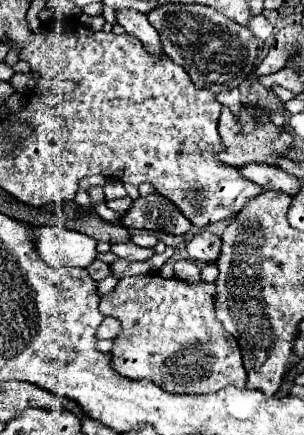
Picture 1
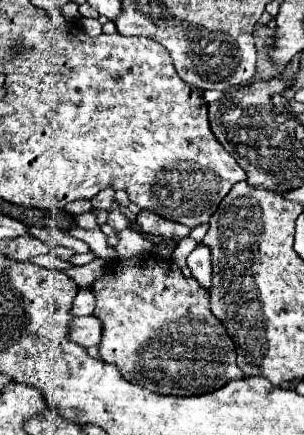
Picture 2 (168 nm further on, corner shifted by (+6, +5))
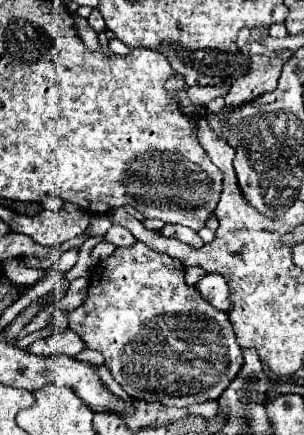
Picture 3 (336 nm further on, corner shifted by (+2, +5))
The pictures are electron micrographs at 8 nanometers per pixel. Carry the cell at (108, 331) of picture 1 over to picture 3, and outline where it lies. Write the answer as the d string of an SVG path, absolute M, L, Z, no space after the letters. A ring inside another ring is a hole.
M64 329L62 333L34 341L28 349L36 355L72 355L74 357L86 349L86 343L82 343L82 339L74 331Z

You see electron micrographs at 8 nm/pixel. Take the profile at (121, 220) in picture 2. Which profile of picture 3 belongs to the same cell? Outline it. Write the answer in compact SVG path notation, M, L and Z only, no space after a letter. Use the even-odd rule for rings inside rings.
M92 215L88 229L90 229L90 235L104 235L110 227L112 223L104 215Z

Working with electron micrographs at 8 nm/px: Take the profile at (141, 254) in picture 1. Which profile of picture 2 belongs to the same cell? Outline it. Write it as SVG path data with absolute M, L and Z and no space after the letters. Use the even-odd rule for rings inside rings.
M68 227L64 229L66 233L70 233L72 237L88 243L88 247L94 251L94 255L102 257L102 259L116 259L116 251L106 243L106 235L100 231L100 227L94 229L82 229L82 227Z

